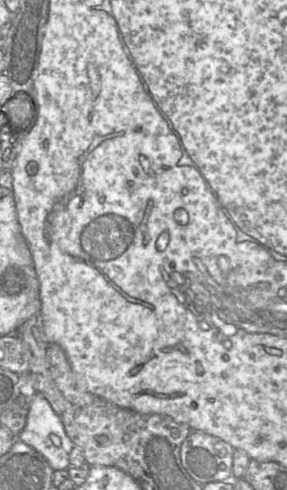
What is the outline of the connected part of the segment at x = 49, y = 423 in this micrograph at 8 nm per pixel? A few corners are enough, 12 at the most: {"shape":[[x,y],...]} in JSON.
{"shape":[[35,393],[16,439],[54,471],[70,467],[75,445],[60,416]]}

